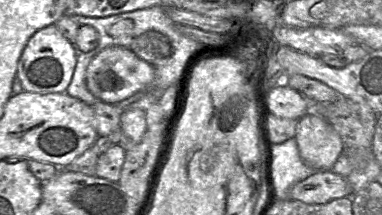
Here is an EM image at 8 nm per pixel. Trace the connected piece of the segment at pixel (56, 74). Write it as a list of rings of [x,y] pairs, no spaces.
[[[50,25],[38,30],[28,40],[17,66],[17,78],[27,92],[39,94],[63,93],[74,73],[78,50],[57,29]]]

